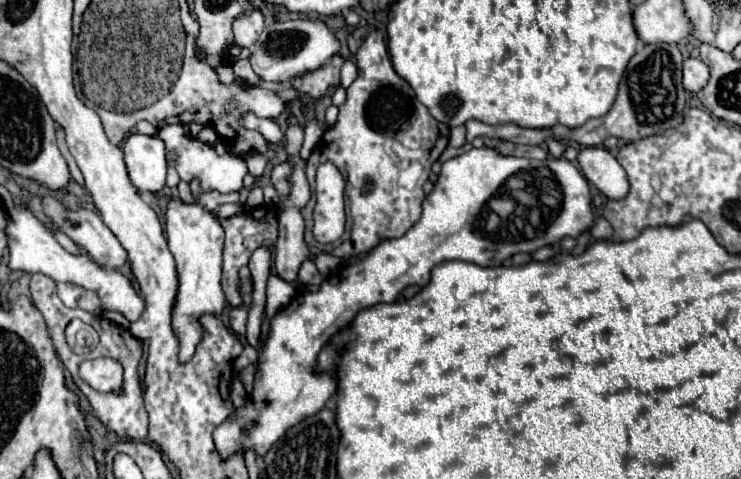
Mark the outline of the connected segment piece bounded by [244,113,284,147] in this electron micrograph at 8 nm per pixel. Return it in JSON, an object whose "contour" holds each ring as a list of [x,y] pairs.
{"contour":[[[246,113],[246,115],[244,115],[244,125],[250,127],[250,129],[256,129],[258,133],[262,133],[262,137],[264,137],[270,145],[282,147],[284,133],[282,133],[282,129],[278,127],[278,123],[276,123],[274,119],[258,119],[258,117],[254,117],[254,113]]]}

